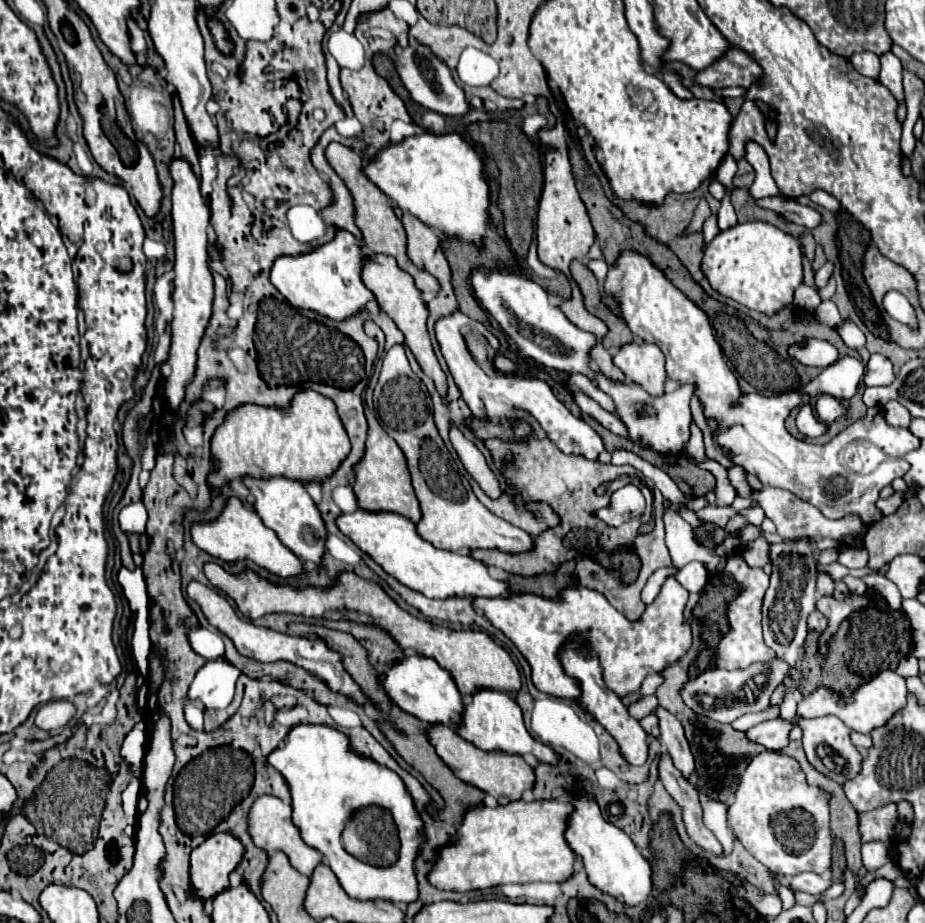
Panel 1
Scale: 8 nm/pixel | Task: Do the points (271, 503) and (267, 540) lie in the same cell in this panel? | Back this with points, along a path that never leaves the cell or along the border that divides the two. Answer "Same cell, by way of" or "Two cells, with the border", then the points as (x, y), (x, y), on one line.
Two cells, with the border (255, 511), (260, 516), (260, 520), (268, 528), (276, 532), (280, 542), (287, 546), (303, 562)

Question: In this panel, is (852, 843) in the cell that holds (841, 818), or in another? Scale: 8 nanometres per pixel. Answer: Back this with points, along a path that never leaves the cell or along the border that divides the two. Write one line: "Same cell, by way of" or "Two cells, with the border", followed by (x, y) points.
Same cell, by way of (847, 831)

